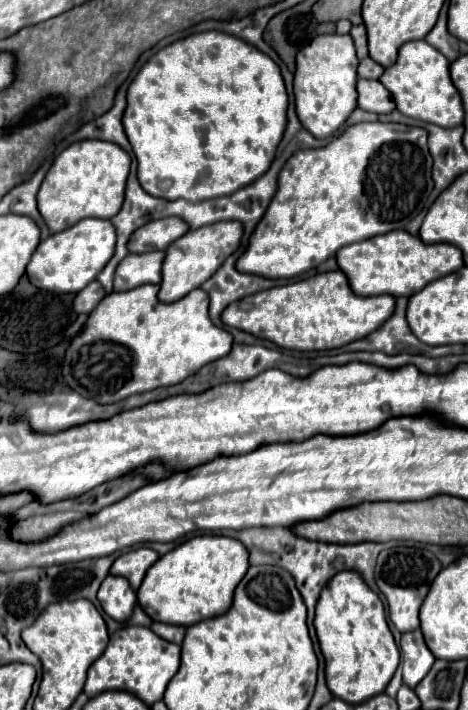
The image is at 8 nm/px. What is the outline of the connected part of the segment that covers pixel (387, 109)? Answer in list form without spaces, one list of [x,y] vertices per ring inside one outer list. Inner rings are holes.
[[[358,80],[358,108],[376,112],[376,114],[390,114],[396,110],[390,92],[384,88],[380,80]]]

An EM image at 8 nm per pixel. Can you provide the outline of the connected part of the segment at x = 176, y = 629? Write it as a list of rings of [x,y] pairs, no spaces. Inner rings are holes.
[[[152,622],[152,632],[156,632],[160,638],[174,642],[174,644],[182,644],[186,628],[184,626],[174,626],[174,624],[164,624],[164,622]]]

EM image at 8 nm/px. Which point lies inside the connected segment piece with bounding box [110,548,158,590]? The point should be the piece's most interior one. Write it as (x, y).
(133, 565)

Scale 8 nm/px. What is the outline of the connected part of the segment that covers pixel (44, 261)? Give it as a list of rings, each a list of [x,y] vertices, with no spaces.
[[[84,218],[78,224],[58,234],[52,234],[44,242],[40,242],[36,252],[32,254],[32,260],[28,262],[26,274],[30,282],[40,290],[48,290],[52,294],[80,292],[92,280],[96,280],[106,262],[114,256],[114,246],[116,246],[116,230],[110,224],[110,220]]]

